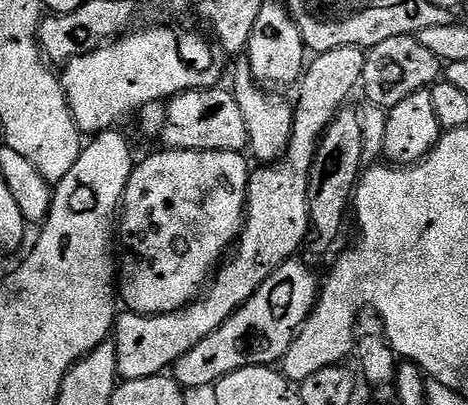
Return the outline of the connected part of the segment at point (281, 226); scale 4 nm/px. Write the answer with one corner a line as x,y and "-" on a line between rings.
342,46
333,48
324,54
315,54
306,63
303,77
297,83
299,99
294,99
295,119
293,120
293,132
291,143
287,146
287,153
277,162
260,165
259,170
252,169
247,179
247,212
243,220
243,230
233,249
224,257
221,265
216,269
213,277
208,281
201,296
188,306
175,310
172,314
136,314
123,312
115,319
113,341
117,352
117,372
124,382
129,380
145,380
145,376
157,376
170,371
189,348
201,344
233,312
237,312
247,303
249,296
269,280
269,276
277,268
281,268
283,262
290,262
296,257
300,249
304,249
307,234
311,231
309,220
309,168
313,164
313,156
319,147
319,141
323,133
329,128
329,124
335,119
335,113
344,109
347,97
362,83
363,69
365,68
366,53
358,46

